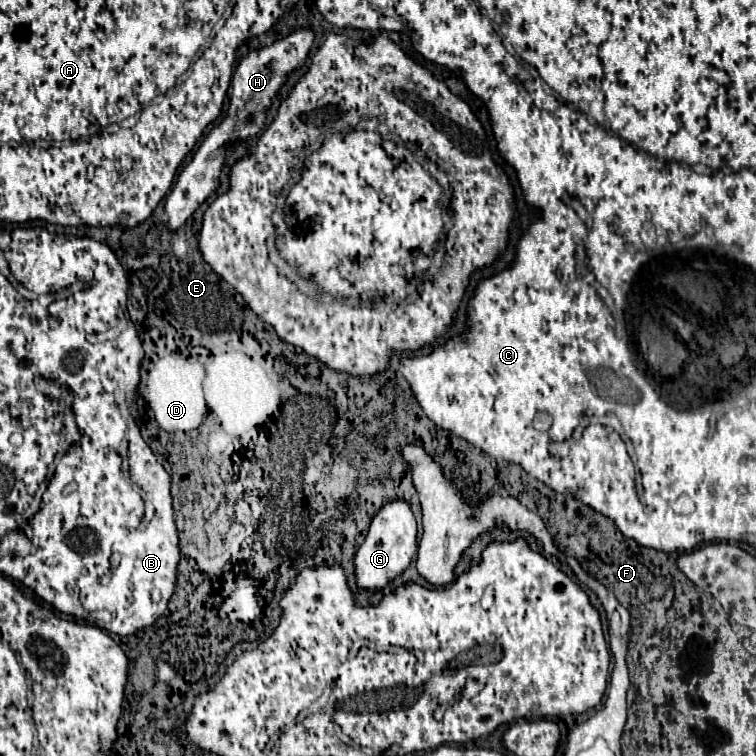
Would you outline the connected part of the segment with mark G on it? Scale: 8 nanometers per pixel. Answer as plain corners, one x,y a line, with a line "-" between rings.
401,498
383,504
371,522
365,542
355,554
355,574
359,588
381,590
389,580
399,576
409,566
415,552
417,552
417,524
409,504

